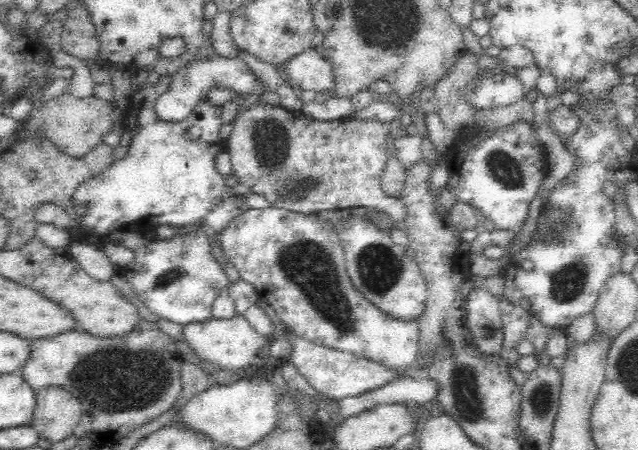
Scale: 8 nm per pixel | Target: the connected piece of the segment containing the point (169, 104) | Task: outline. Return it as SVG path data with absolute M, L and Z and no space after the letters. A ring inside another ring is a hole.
M215 56L212 60L203 62L193 62L177 75L173 75L174 80L169 90L156 98L154 107L157 116L165 122L181 122L187 120L198 104L198 100L207 95L211 86L222 86L235 94L250 96L252 99L259 99L268 89L266 85L258 79L252 68L247 66L240 57L225 59Z

